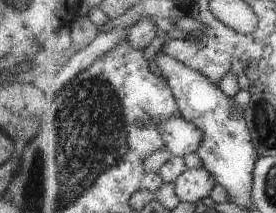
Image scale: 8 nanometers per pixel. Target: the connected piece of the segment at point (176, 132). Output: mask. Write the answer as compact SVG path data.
M172 116L160 122L157 127L162 134L165 148L170 153L177 156L197 153L203 137L194 123L182 116Z

